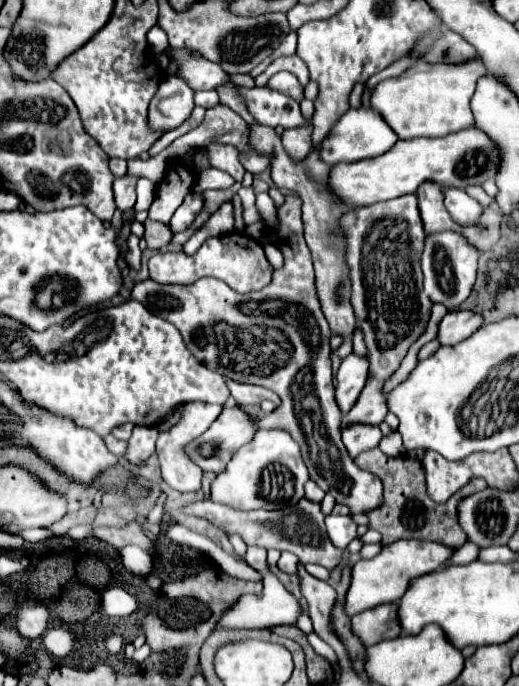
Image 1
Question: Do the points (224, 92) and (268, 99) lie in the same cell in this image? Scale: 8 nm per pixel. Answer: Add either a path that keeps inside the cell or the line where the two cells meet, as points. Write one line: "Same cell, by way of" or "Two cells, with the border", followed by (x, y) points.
Two cells, with the border (237, 87), (240, 95), (243, 95), (244, 101), (246, 101), (246, 107), (257, 119), (258, 124)

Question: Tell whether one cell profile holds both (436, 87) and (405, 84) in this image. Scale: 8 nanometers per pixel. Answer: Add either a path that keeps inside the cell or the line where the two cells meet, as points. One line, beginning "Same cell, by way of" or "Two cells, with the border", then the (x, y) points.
Same cell, by way of (420, 88)

